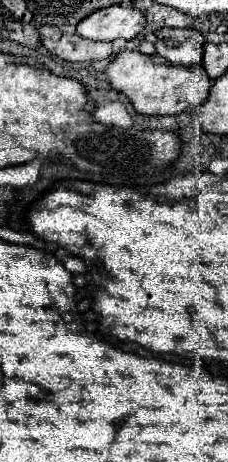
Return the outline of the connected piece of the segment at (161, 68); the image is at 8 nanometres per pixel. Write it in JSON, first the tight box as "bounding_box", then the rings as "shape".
{"bounding_box":[106,51,212,115],"shape":[[[124,51],[106,67],[106,77],[116,91],[122,91],[142,115],[176,115],[190,107],[200,107],[210,93],[212,81],[204,65],[178,67],[162,61],[158,55],[142,55],[140,51]]]}

